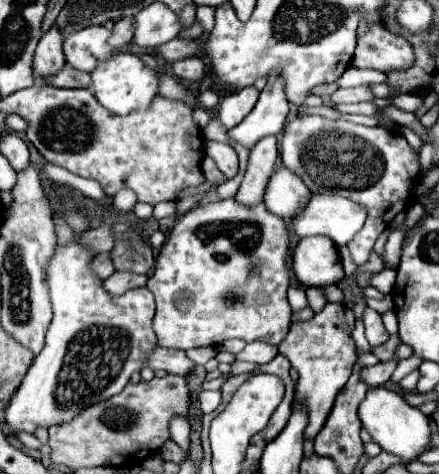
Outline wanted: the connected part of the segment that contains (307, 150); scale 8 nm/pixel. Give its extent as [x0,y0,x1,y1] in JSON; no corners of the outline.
[281,115,419,265]

